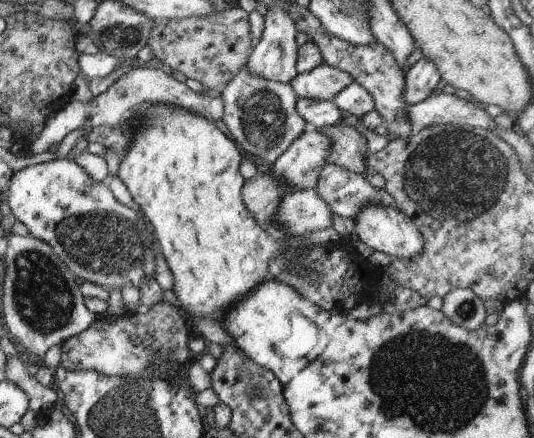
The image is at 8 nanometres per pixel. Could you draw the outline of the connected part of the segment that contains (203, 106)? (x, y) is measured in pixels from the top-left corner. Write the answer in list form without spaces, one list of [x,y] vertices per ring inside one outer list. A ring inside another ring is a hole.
[[[130,66],[124,75],[116,79],[107,90],[92,97],[87,102],[69,101],[66,105],[62,105],[59,111],[54,111],[44,122],[42,131],[33,139],[30,144],[32,154],[44,153],[48,151],[50,146],[60,143],[65,135],[72,132],[73,129],[79,127],[116,127],[120,118],[127,114],[131,107],[142,103],[162,103],[162,105],[174,105],[181,109],[186,109],[188,113],[196,113],[200,117],[206,117],[208,121],[218,121],[223,114],[222,99],[220,97],[209,97],[203,92],[194,92],[174,79],[167,71],[162,72],[160,69],[145,66]]]

